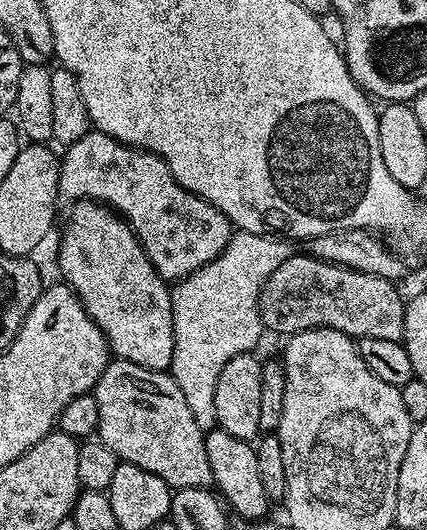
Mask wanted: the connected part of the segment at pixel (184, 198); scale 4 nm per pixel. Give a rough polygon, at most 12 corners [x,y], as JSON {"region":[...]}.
{"region":[[97,130],[69,145],[59,197],[114,209],[163,280],[228,246],[229,218],[156,154]]}

